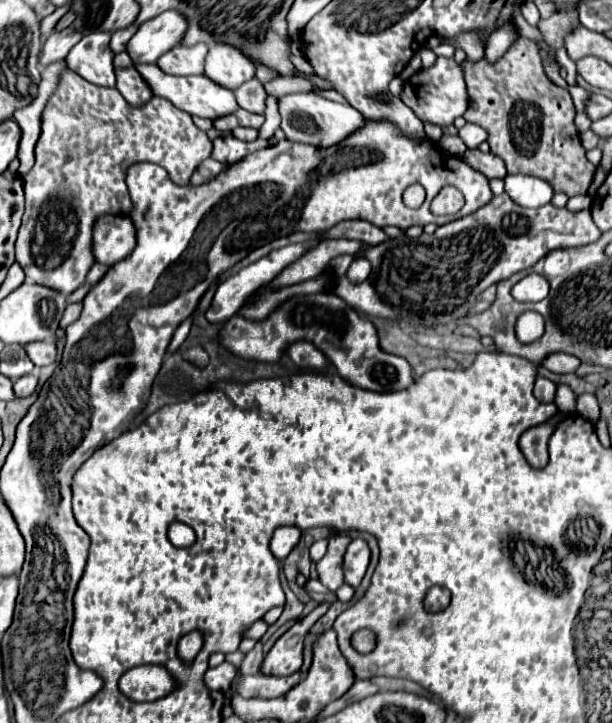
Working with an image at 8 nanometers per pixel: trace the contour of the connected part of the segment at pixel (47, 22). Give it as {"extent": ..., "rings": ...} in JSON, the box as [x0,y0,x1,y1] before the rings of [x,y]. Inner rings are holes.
{"extent":[40,6,68,40],"rings":[[[64,6],[64,8],[60,8],[60,10],[52,12],[50,16],[46,16],[46,18],[42,20],[42,24],[40,24],[42,40],[46,40],[46,36],[48,36],[48,34],[52,34],[52,30],[54,30],[54,22],[58,22],[58,18],[60,18],[60,16],[64,16],[66,12],[68,12],[68,6]]]}

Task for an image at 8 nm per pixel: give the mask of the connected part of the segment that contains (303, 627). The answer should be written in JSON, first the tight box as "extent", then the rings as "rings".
{"extent":[260,602,330,676],"rings":[[[330,602],[320,604],[314,608],[304,620],[296,622],[286,634],[282,634],[272,650],[264,656],[264,662],[260,666],[260,672],[266,676],[292,676],[302,666],[302,648],[304,648],[304,636],[310,630],[310,626],[326,614],[330,608]]]}

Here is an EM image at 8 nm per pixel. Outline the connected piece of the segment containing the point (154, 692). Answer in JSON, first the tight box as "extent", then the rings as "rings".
{"extent":[119,666,178,702],"rings":[[[136,666],[127,670],[119,681],[126,697],[138,702],[154,702],[178,688],[174,676],[162,666]]]}

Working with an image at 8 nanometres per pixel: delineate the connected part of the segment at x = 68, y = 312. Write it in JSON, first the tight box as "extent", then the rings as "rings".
{"extent":[60,302,80,328],"rings":[[[80,302],[78,304],[70,304],[70,306],[66,306],[66,310],[64,310],[64,316],[62,316],[62,320],[60,320],[60,328],[66,328],[68,324],[72,324],[78,316],[80,316]]]}

